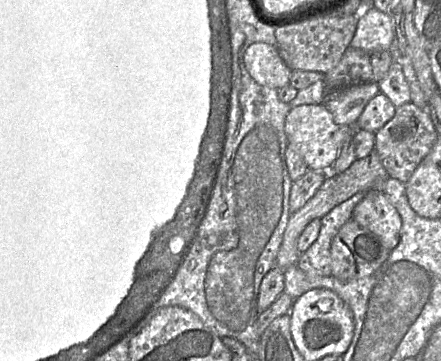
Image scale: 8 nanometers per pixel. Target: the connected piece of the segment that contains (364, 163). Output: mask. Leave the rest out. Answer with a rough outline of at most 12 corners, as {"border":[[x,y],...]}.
{"border":[[375,149],[344,172],[327,177],[301,209],[291,213],[275,267],[299,258],[297,241],[311,220],[385,181]]}

